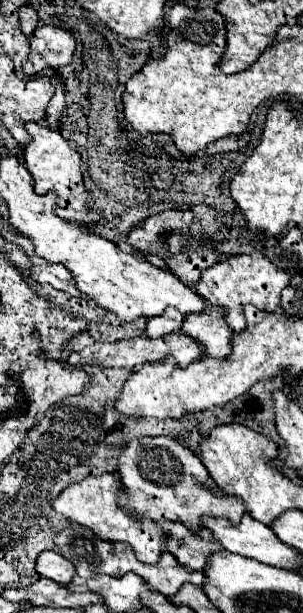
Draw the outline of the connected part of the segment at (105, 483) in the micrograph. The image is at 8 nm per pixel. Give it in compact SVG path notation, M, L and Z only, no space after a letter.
M102 473L98 477L86 477L78 483L68 485L52 503L52 509L60 515L64 515L68 521L76 521L80 525L86 525L88 529L92 529L94 533L98 533L98 537L106 539L106 541L128 541L134 547L136 557L142 563L158 563L162 549L162 533L156 527L156 523L152 521L142 521L130 513L126 513L124 509L118 507L116 499L118 493L122 493L122 485L120 481L110 475L110 473Z

